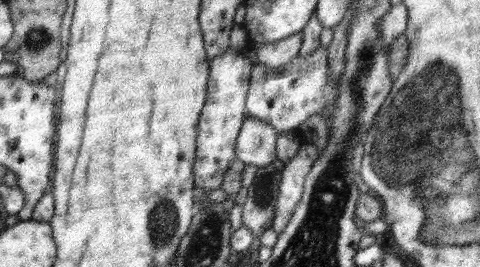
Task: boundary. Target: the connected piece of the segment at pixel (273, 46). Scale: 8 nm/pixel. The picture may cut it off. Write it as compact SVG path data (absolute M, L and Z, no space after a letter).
M300 32L280 42L256 45L258 64L272 69L287 66L300 56L302 43L304 40Z

